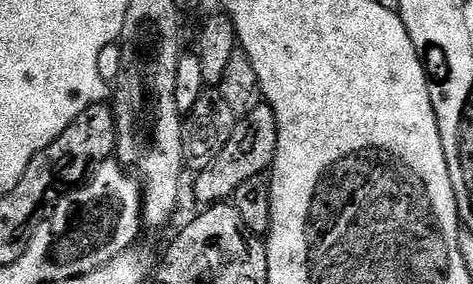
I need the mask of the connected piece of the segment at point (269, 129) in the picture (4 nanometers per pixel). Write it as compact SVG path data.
M266 104L253 108L253 112L242 115L236 121L235 131L225 144L221 156L213 160L209 168L198 171L195 182L195 194L203 201L203 204L219 204L230 199L234 195L235 189L245 180L251 179L258 174L267 174L271 165L275 162L277 152L277 120L273 108Z

